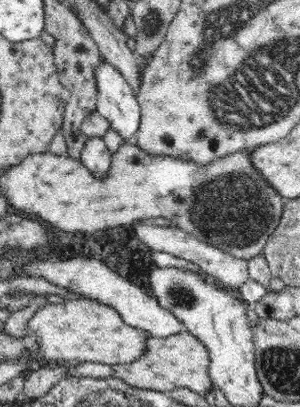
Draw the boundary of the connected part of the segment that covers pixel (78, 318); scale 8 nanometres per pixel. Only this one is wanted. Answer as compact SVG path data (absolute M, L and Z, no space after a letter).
M88 298L66 299L60 304L46 304L28 321L25 337L38 344L41 355L61 363L104 363L115 366L136 361L146 349L146 332L125 324L112 308Z

